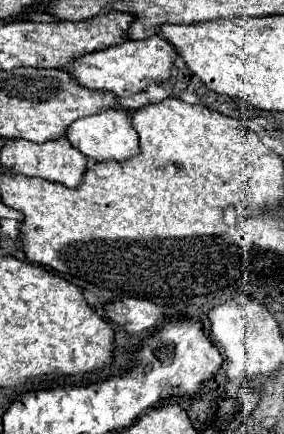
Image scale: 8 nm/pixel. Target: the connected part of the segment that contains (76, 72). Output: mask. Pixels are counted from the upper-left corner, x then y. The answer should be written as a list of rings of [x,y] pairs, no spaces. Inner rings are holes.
[[[150,36],[146,40],[124,40],[122,44],[96,50],[76,58],[64,70],[84,88],[112,92],[116,96],[132,96],[154,82],[162,82],[172,74],[172,62],[178,58],[178,52],[162,36]]]

